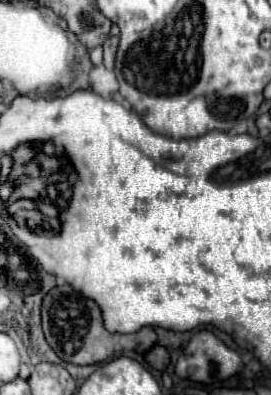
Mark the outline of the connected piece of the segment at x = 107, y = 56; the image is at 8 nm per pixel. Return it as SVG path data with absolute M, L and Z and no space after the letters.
M109 36L109 38L105 40L105 44L103 44L103 64L105 64L107 70L113 70L117 46L119 46L119 38L117 38L117 36Z

